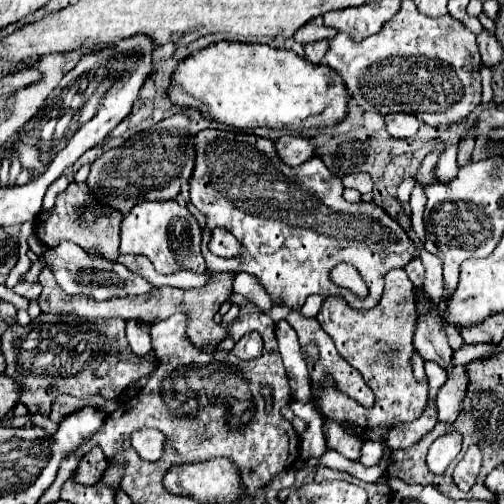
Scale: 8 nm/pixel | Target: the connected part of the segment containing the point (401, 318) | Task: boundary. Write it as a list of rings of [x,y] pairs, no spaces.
[[[393,269],[385,277],[385,293],[379,305],[371,311],[353,311],[345,301],[337,297],[327,297],[317,313],[317,321],[321,329],[333,339],[339,355],[353,365],[375,393],[373,409],[363,409],[347,395],[337,395],[331,385],[323,387],[321,395],[321,411],[325,417],[335,419],[339,423],[353,423],[357,427],[393,427],[397,423],[409,423],[421,417],[427,405],[427,379],[417,381],[411,369],[411,355],[413,347],[413,333],[417,325],[417,309],[415,309],[415,291],[413,285],[403,269]]]

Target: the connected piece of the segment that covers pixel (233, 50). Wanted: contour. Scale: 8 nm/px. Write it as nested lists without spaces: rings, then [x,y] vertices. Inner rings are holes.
[[[221,41],[181,61],[169,97],[177,105],[199,109],[207,119],[231,127],[271,127],[303,131],[309,127],[333,127],[341,123],[349,107],[349,91],[327,65],[309,65],[293,51],[267,45]]]

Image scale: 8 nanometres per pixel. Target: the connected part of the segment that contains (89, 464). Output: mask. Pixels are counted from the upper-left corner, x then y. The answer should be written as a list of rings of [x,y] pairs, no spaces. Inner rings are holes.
[[[91,449],[81,459],[73,481],[83,483],[83,485],[95,485],[95,483],[101,481],[105,469],[107,469],[107,461],[105,461],[105,455],[101,453],[101,449]]]

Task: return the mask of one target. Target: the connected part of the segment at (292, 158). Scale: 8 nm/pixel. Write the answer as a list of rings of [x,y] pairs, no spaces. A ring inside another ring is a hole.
[[[285,135],[279,141],[275,141],[275,153],[281,157],[281,161],[285,165],[297,167],[297,165],[301,165],[305,159],[309,159],[313,155],[313,147],[303,137]]]

